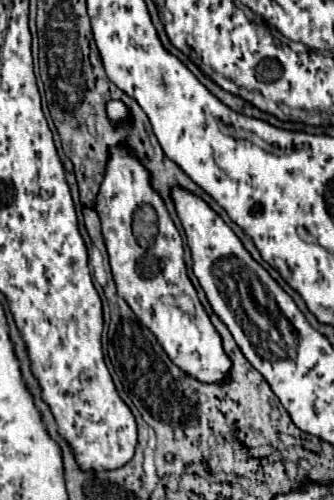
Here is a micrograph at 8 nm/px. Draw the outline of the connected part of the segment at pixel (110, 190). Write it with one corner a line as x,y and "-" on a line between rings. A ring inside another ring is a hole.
122,146
112,150
106,166
106,176
96,196
96,211
100,215
101,230
112,276
118,288
118,296
126,300
132,312
142,324
156,336
168,358
190,378
206,384
226,382
230,376
232,360
222,348
222,338
212,326
206,310
202,308
198,294
188,278
184,264
184,248
180,232
176,230
164,202
150,186
150,174
130,156
-
150,204
158,214
158,236
150,250
138,246
132,236
132,214
136,206

